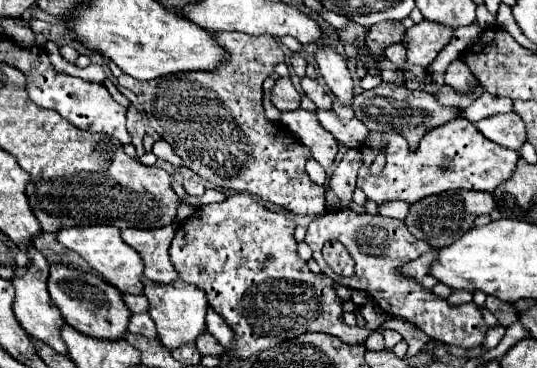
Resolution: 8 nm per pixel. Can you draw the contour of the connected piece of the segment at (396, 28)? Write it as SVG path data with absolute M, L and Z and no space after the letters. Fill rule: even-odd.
M381 22L381 24L375 24L373 28L369 28L367 46L369 46L371 56L363 54L363 62L369 68L369 74L377 74L375 58L383 56L383 48L389 44L401 42L403 34L405 34L405 28L399 22Z

